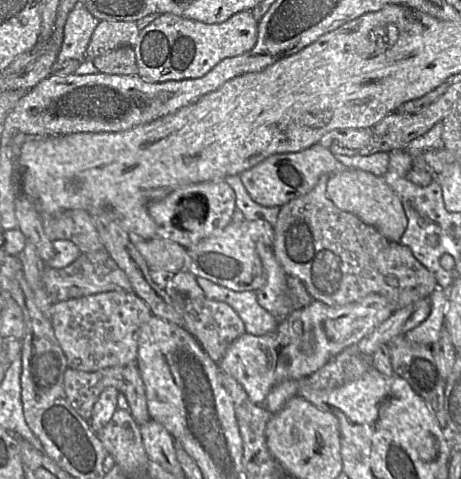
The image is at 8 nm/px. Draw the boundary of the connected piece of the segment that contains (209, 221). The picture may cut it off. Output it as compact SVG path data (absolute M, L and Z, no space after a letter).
M225 180L207 181L180 187L164 198L148 203L147 212L155 223L155 235L186 249L227 226L236 210L236 196Z

